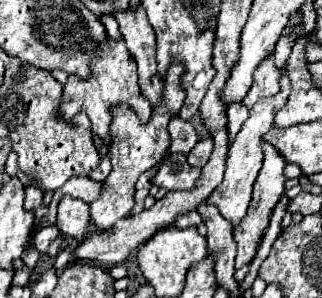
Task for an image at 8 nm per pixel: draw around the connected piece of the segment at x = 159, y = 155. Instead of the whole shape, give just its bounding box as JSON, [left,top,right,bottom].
[89,62,185,230]

